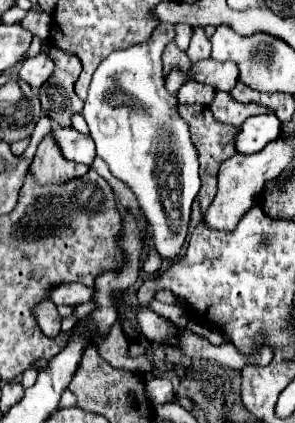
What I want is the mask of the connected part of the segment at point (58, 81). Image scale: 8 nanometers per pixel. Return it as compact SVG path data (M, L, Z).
M56 46L50 50L48 56L54 62L54 72L52 72L52 78L48 78L44 86L40 86L42 110L58 126L70 128L72 116L82 112L82 104L84 104L74 92L74 82L82 72L82 64L76 56Z

